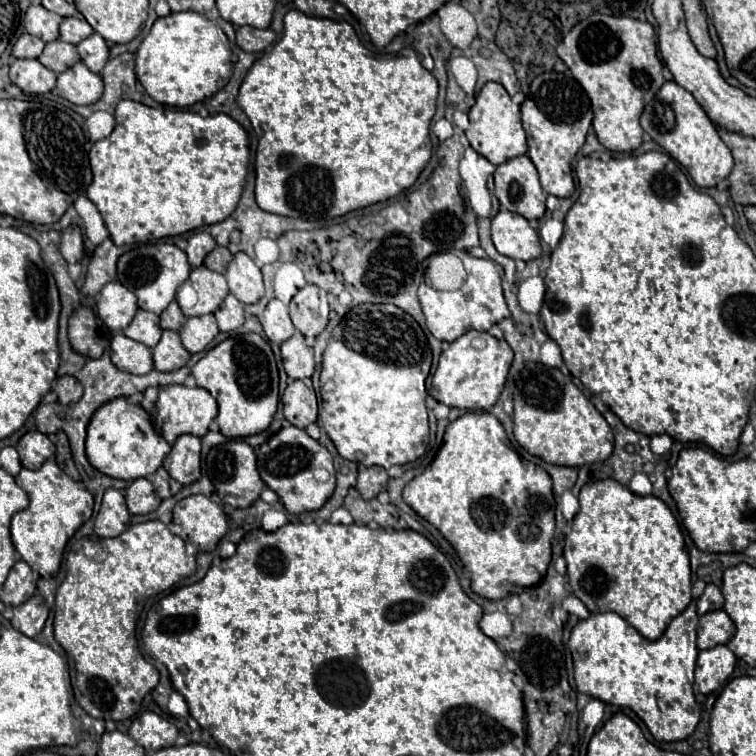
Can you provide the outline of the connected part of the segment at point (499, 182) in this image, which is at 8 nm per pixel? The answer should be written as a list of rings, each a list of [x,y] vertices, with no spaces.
[[[520,155],[498,165],[494,171],[494,183],[494,195],[504,209],[522,215],[528,221],[544,215],[546,193],[540,187],[536,167],[528,161],[528,155]]]

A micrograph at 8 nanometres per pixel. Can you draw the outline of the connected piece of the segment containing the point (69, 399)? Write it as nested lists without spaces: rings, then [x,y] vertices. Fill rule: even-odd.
[[[58,377],[56,379],[56,385],[54,385],[54,391],[58,395],[58,403],[60,405],[70,405],[70,403],[76,403],[80,397],[82,397],[82,385],[78,383],[76,377]]]

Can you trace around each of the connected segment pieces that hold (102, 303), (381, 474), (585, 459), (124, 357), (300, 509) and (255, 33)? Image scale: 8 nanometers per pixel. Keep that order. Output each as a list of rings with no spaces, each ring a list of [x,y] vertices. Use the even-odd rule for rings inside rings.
[[[112,281],[96,295],[96,311],[110,331],[126,329],[138,311],[136,295],[118,281]]]
[[[360,467],[356,491],[362,495],[362,499],[374,499],[380,491],[386,491],[388,479],[386,469],[382,467]]]
[[[542,363],[526,365],[514,379],[514,439],[530,455],[552,465],[582,467],[602,463],[612,455],[614,435],[590,399],[572,383],[570,375]]]
[[[122,333],[112,337],[110,349],[112,349],[112,353],[110,353],[112,363],[120,371],[126,371],[132,375],[146,375],[154,369],[150,349],[146,345],[122,335]]]
[[[294,425],[280,429],[276,435],[272,435],[260,449],[256,449],[258,459],[258,473],[264,479],[264,483],[278,493],[280,501],[284,503],[288,513],[304,513],[304,511],[316,511],[320,509],[328,497],[334,493],[336,487],[336,470],[333,457],[326,447],[322,447],[318,441],[314,441],[310,435],[306,435],[304,429],[298,429]],[[316,469],[328,471],[328,481],[318,481],[314,477]]]
[[[238,27],[236,43],[240,49],[248,53],[262,53],[276,41],[276,33],[272,29],[256,29],[256,27]]]

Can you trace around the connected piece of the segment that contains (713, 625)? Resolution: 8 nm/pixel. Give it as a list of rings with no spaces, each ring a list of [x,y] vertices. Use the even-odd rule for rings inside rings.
[[[724,609],[706,613],[700,617],[698,649],[712,649],[716,645],[724,645],[732,639],[732,635],[734,635],[734,623]]]

